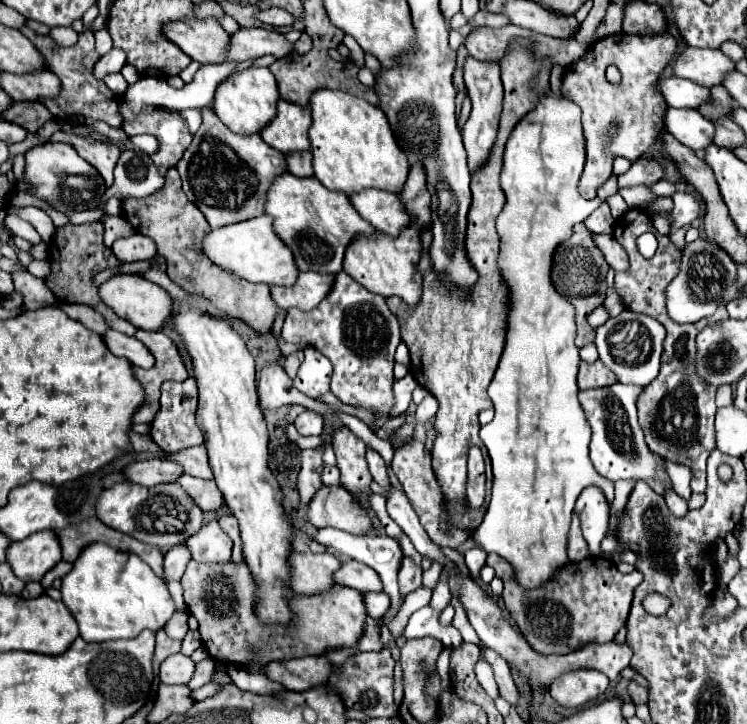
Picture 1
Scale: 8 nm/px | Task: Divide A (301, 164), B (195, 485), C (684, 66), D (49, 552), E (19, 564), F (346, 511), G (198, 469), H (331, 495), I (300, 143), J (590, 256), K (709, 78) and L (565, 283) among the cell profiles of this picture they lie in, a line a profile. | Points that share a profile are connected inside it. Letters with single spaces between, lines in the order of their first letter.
A
B
C K
D E
F H
G
I
J L

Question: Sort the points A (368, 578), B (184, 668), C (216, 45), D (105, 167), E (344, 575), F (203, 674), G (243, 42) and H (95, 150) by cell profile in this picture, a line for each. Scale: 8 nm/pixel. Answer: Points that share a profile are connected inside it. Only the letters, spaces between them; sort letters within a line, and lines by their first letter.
A E
B
C
D H
F
G

